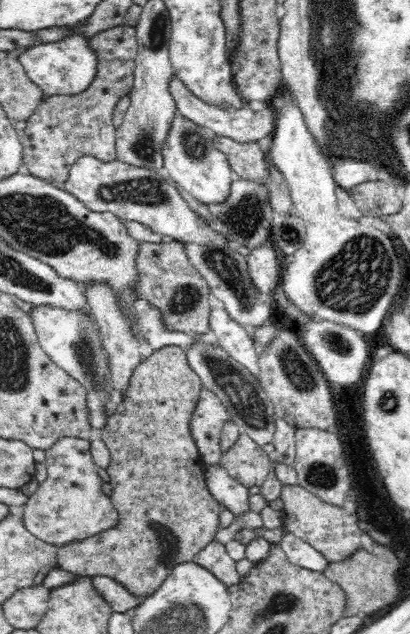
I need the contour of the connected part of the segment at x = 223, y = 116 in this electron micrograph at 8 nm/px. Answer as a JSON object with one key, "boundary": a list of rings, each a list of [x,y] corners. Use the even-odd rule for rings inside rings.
{"boundary":[[[175,78],[169,83],[169,90],[175,99],[177,108],[189,120],[192,120],[197,126],[209,129],[215,133],[215,136],[221,136],[236,140],[240,144],[257,144],[262,138],[272,138],[276,126],[276,110],[272,105],[260,110],[253,111],[249,106],[242,106],[235,112],[227,112],[226,109],[215,104],[207,104],[199,96],[195,96],[181,80]]]}

